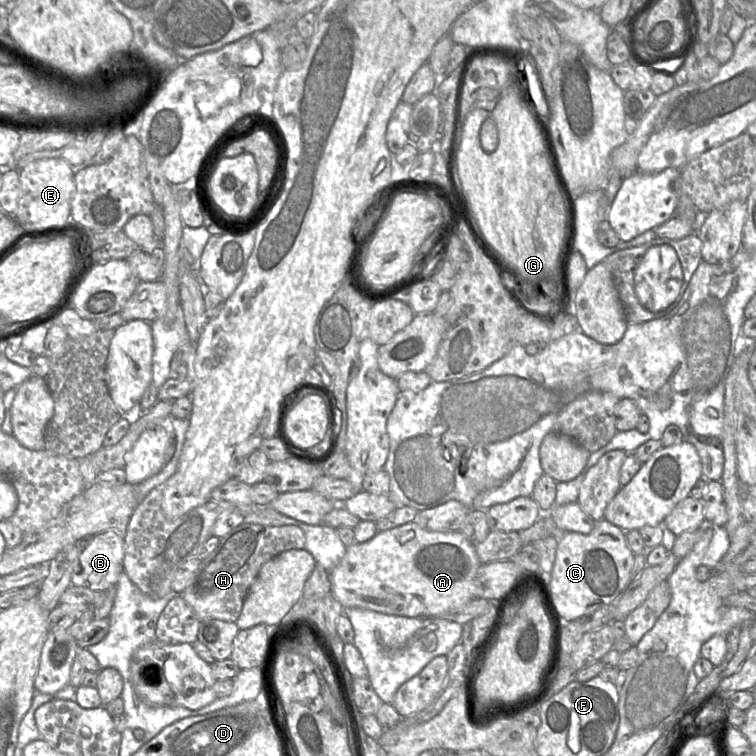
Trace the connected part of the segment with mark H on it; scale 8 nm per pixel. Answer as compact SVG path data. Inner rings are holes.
M243 523L220 538L218 546L202 560L193 581L181 596L201 620L214 618L236 622L249 588L261 567L284 551L304 549L305 543L306 537L303 530L295 525L263 526Z

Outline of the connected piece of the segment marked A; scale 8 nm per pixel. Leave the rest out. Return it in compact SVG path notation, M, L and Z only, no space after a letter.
M410 522L396 528L379 531L364 543L347 547L339 564L329 572L331 594L343 608L360 608L388 615L410 618L438 618L476 597L476 577L480 566L475 545L461 532L434 532Z

